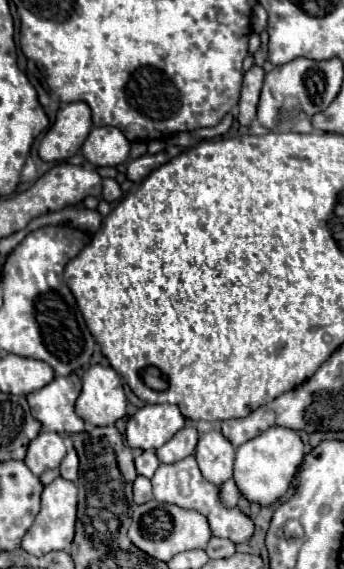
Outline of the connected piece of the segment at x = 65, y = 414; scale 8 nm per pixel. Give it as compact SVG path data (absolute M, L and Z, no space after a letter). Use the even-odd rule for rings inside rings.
M77 375L55 377L49 385L27 395L31 415L43 423L45 429L59 435L85 431L85 421L75 413L75 399L81 393L81 379Z

